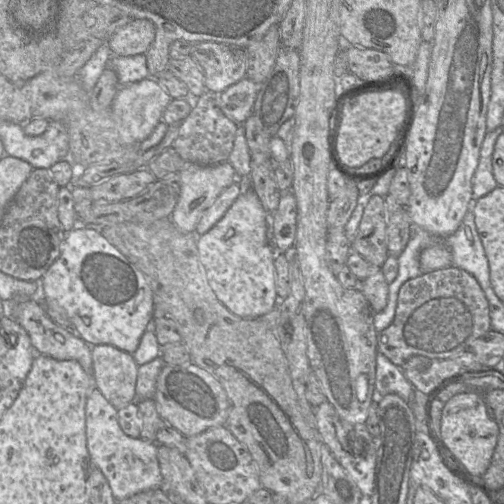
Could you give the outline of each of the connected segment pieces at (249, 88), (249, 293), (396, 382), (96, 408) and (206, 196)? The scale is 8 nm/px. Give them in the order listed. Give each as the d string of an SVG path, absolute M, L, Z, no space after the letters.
M244 77L218 94L218 105L223 114L234 123L241 125L251 115L259 85Z
M250 187L205 234L197 236L199 260L217 300L241 318L258 318L271 312L280 299L276 292L274 246L267 239L266 214Z
M377 352L375 390L380 396L397 394L406 402L412 402L416 389L406 378L401 367L392 363L384 354Z
M93 387L86 401L86 441L92 466L101 470L106 477L116 501L129 498L141 492L161 488L163 477L157 456L158 445L142 438L126 435L118 422L118 410L102 395L97 387Z
M184 161L177 174L180 177L181 190L170 220L180 232L195 233L203 212L213 204L224 189L236 181L236 172L228 161L209 166Z

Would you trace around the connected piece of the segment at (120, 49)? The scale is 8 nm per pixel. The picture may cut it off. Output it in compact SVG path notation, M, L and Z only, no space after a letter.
M133 19L118 29L107 44L117 56L144 54L155 38L155 25L148 19Z

